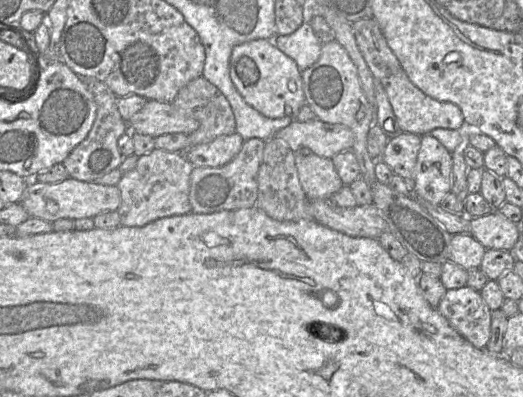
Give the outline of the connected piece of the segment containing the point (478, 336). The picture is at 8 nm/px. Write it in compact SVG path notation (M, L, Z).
M469 286L447 290L437 310L474 347L484 349L487 346L492 311L479 291Z

